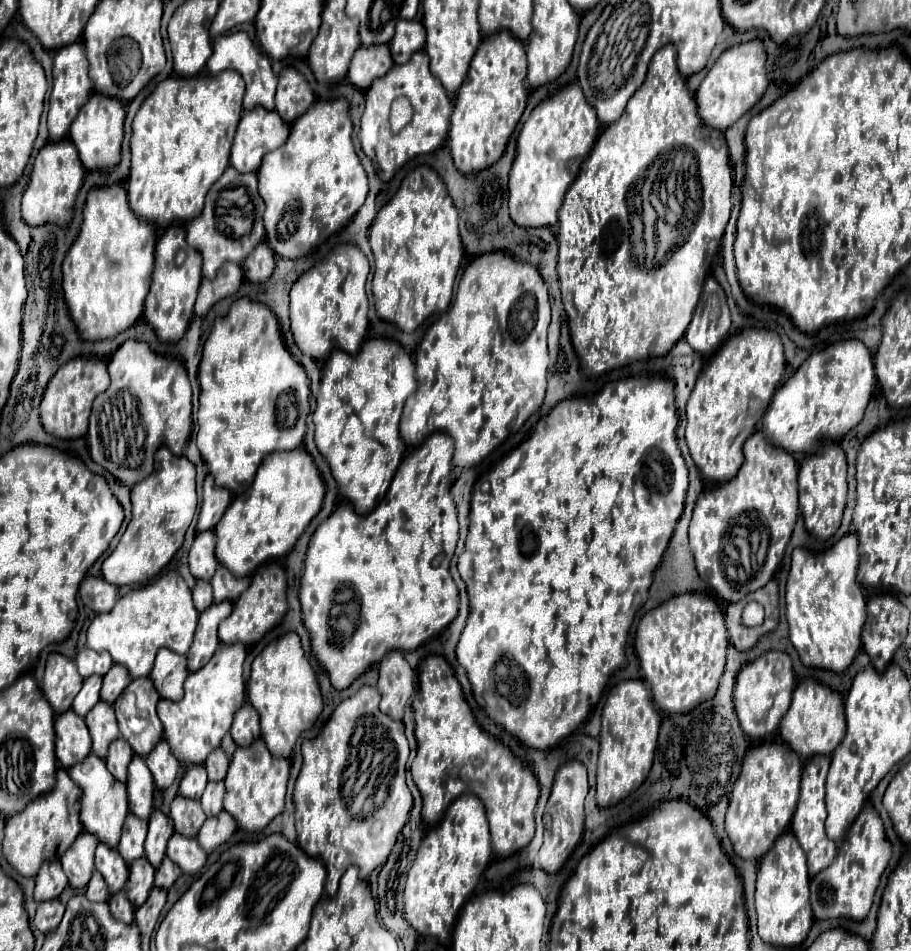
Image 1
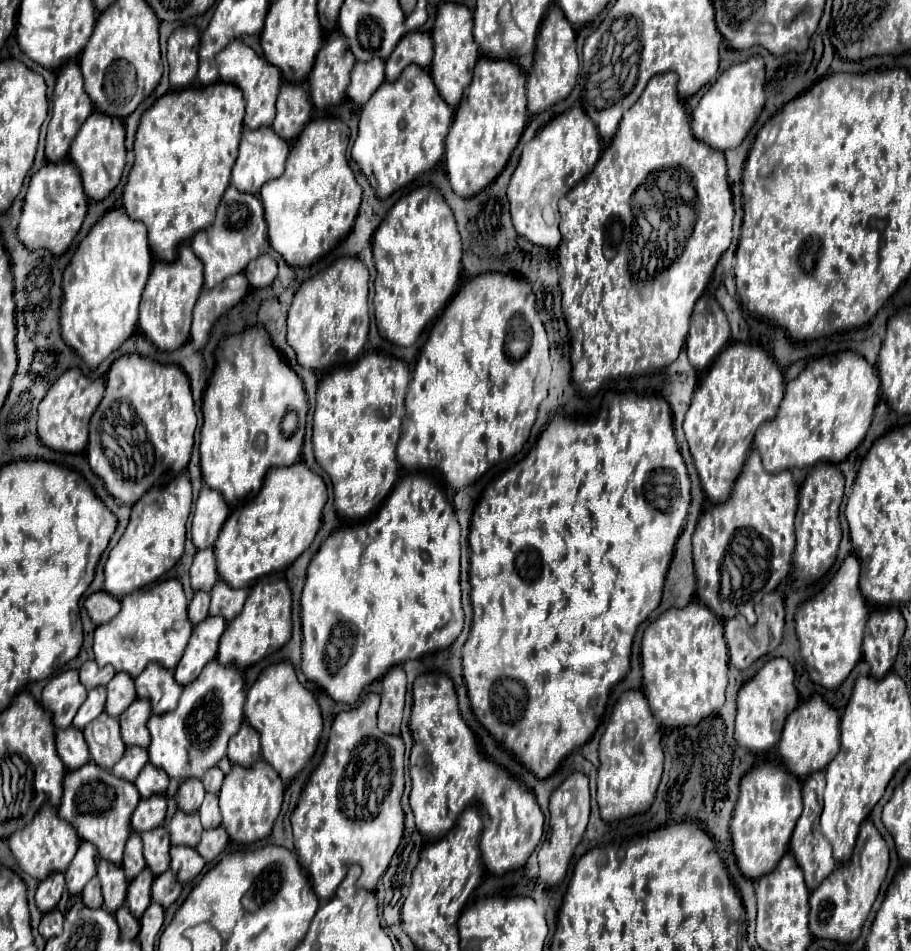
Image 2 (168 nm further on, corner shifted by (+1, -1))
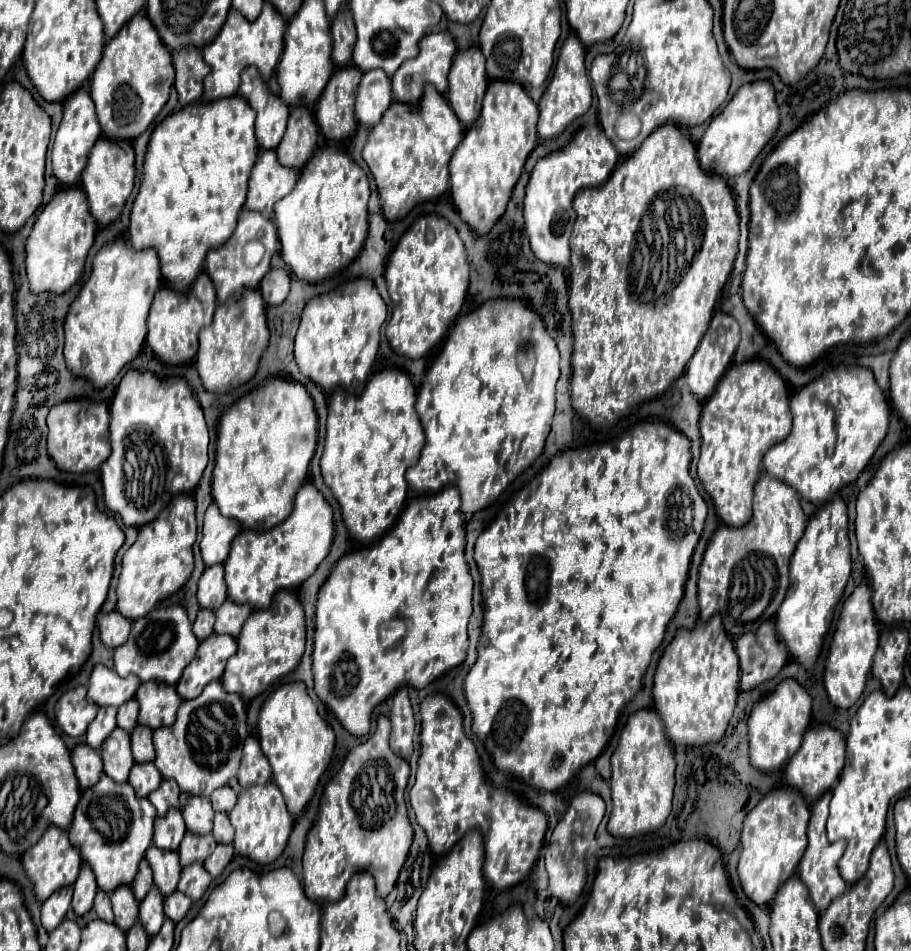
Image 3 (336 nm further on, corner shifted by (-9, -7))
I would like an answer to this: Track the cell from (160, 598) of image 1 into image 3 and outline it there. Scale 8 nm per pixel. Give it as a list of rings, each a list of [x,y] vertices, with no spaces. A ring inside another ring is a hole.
[[[158,606],[146,618],[132,622],[128,642],[114,650],[114,670],[122,678],[126,678],[128,674],[136,674],[142,682],[154,680],[172,686],[182,676],[184,668],[192,662],[198,644],[200,642],[194,636],[192,624],[182,606],[168,606],[168,608]]]

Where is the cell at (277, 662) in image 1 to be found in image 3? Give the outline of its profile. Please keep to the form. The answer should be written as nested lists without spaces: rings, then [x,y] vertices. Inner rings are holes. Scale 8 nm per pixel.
[[[302,682],[280,686],[262,706],[258,718],[260,746],[272,768],[272,780],[282,790],[292,816],[300,816],[310,804],[320,776],[328,768],[334,752],[334,732],[320,718],[316,704]]]

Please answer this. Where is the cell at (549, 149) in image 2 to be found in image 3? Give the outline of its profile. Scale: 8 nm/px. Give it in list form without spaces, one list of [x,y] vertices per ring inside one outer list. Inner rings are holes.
[[[584,126],[562,152],[548,154],[542,160],[538,160],[538,164],[532,170],[530,182],[526,186],[524,218],[526,218],[526,232],[530,238],[530,246],[542,262],[562,268],[570,264],[574,194],[582,188],[604,184],[610,178],[616,164],[618,164],[618,152],[614,150],[614,144],[606,138],[600,126]]]

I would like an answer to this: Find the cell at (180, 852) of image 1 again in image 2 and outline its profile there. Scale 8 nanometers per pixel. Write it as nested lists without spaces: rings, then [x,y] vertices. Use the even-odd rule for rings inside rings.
[[[172,846],[170,848],[170,868],[174,870],[176,878],[184,884],[184,882],[190,882],[194,880],[202,868],[204,868],[204,858],[190,846]]]

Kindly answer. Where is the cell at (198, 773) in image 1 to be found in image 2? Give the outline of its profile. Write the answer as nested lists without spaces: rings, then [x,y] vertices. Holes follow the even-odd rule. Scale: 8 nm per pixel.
[[[184,780],[176,792],[178,808],[184,812],[196,812],[204,800],[202,780]]]

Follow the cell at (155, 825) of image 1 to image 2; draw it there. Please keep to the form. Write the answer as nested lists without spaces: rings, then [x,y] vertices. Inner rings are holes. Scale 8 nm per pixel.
[[[164,826],[152,830],[152,832],[142,832],[142,844],[144,844],[144,858],[148,868],[158,876],[162,872],[168,870],[170,866],[170,838],[168,838],[168,830]]]

